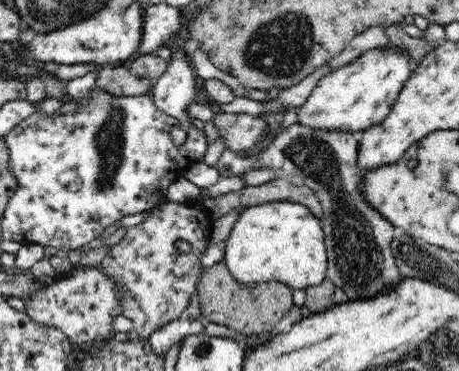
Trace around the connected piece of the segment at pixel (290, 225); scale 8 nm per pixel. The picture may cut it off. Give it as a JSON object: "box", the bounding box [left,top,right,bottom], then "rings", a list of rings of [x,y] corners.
{"box":[222,201,328,291],"rings":[[[275,201],[249,207],[239,213],[235,225],[231,228],[231,233],[225,242],[222,261],[225,262],[227,272],[245,288],[276,281],[277,283],[283,283],[293,291],[319,285],[325,279],[328,265],[326,252],[327,247],[325,246],[321,223],[316,217],[313,217],[309,209],[300,203]]]}

